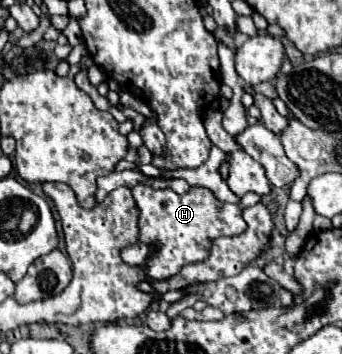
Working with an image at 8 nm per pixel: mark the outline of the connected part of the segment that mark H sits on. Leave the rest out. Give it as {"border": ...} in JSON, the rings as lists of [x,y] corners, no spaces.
{"border":[[[138,184],[132,188],[132,196],[140,210],[140,236],[136,244],[124,246],[120,256],[128,266],[144,268],[146,276],[152,280],[170,280],[180,268],[204,262],[210,256],[210,246],[216,238],[238,236],[246,230],[242,206],[220,202],[208,188],[202,186],[192,186],[186,194],[176,194],[170,188]]]}

